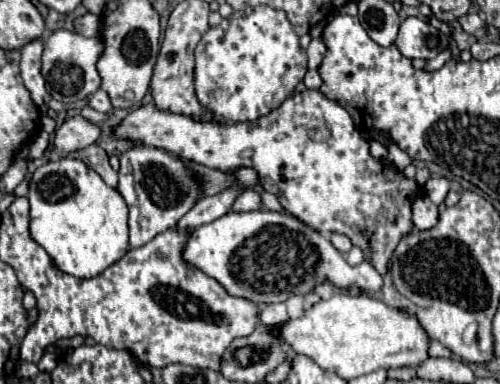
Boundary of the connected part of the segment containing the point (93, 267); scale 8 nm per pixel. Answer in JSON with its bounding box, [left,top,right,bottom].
[27,157,129,279]

